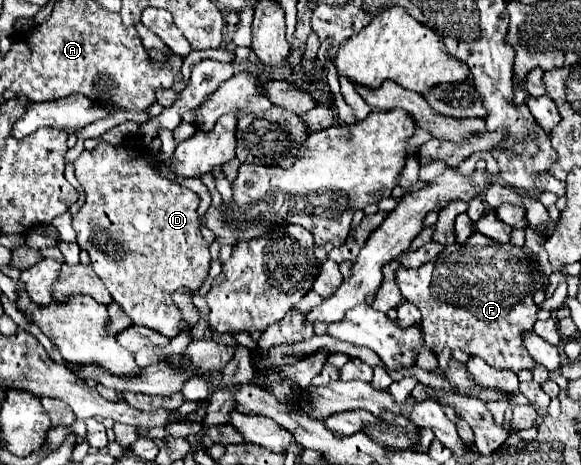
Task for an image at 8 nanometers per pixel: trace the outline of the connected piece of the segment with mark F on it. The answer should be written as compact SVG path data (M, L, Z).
M474 232L462 244L448 244L434 262L416 270L398 268L394 276L404 300L420 310L424 342L434 356L448 348L480 356L496 370L532 368L534 360L522 344L522 332L532 330L536 322L538 306L532 294L544 288L544 278L524 250Z

